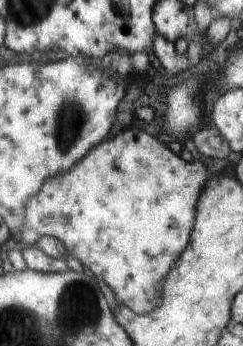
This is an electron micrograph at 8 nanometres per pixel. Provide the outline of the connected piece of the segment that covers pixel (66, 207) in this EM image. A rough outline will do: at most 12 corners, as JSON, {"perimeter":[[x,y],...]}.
{"perimeter":[[142,130],[28,201],[51,236],[151,313],[186,250],[204,162]]}

